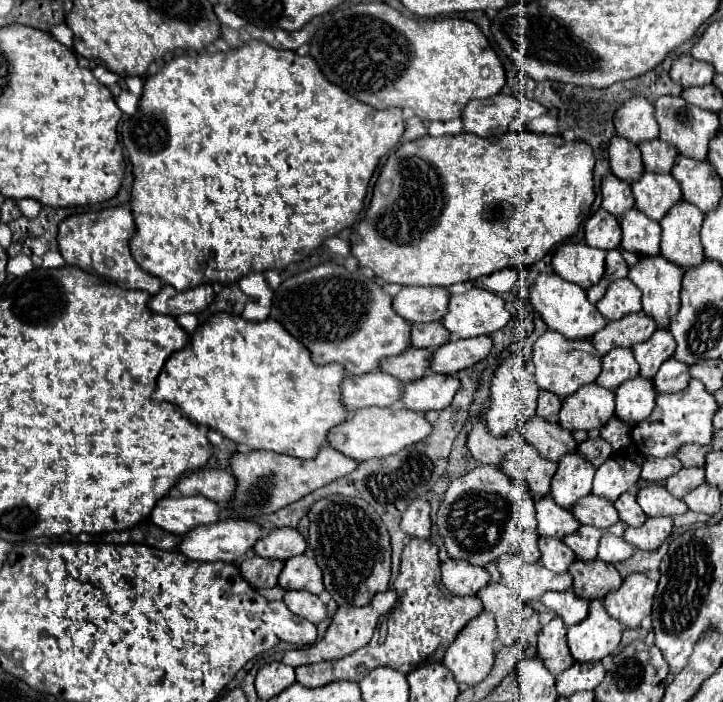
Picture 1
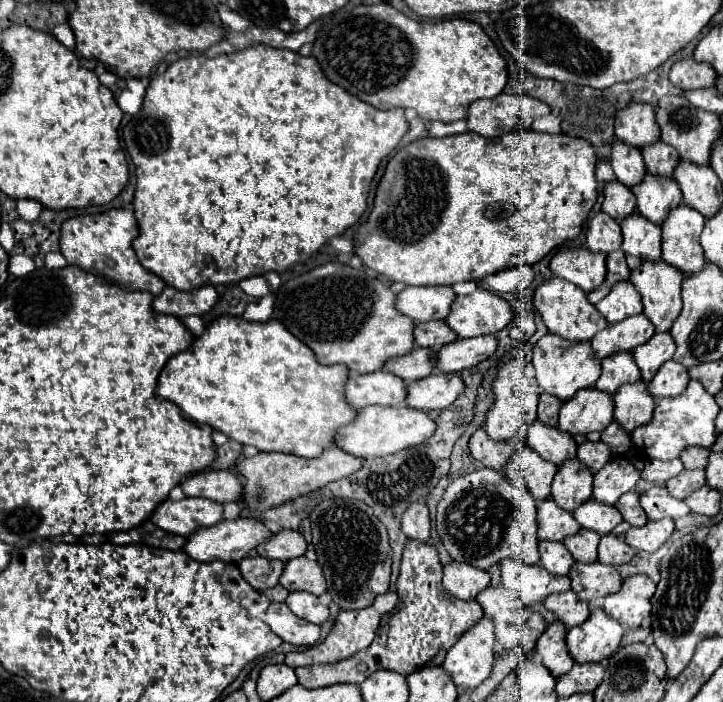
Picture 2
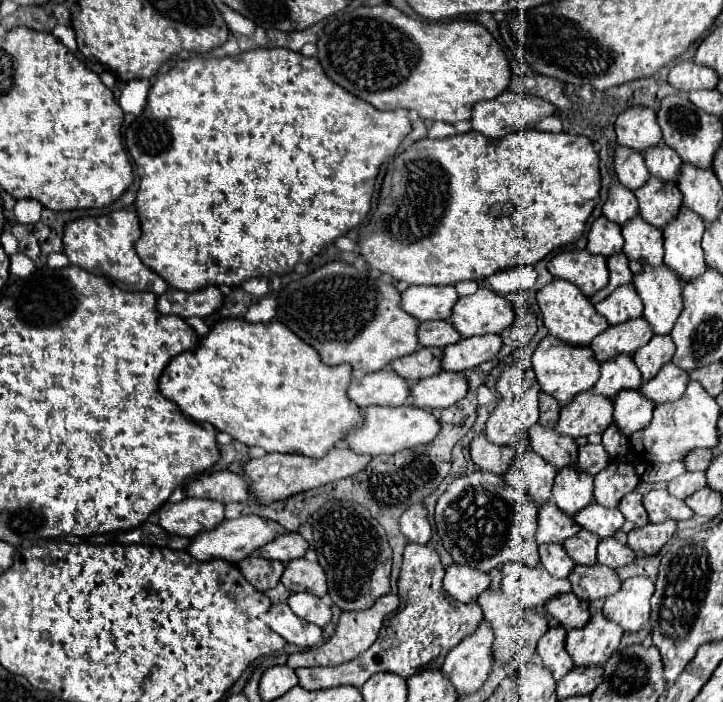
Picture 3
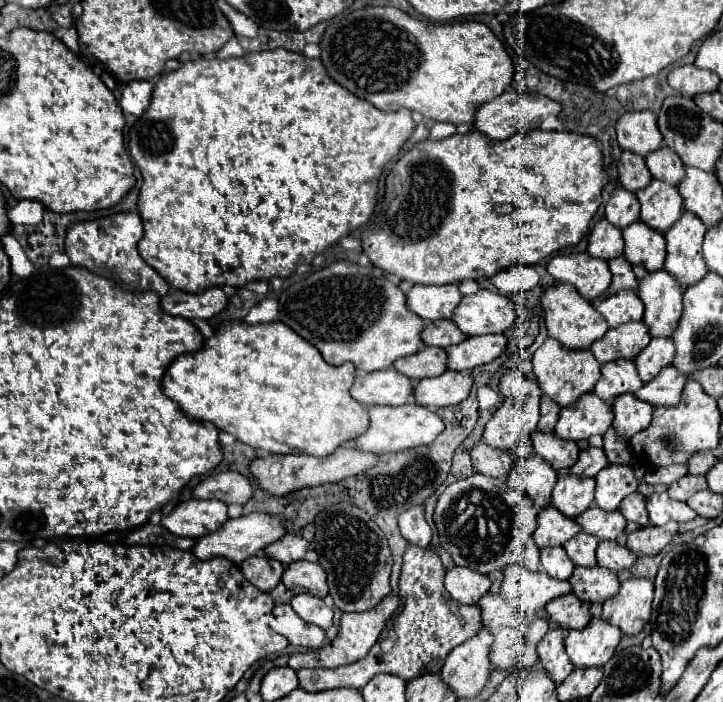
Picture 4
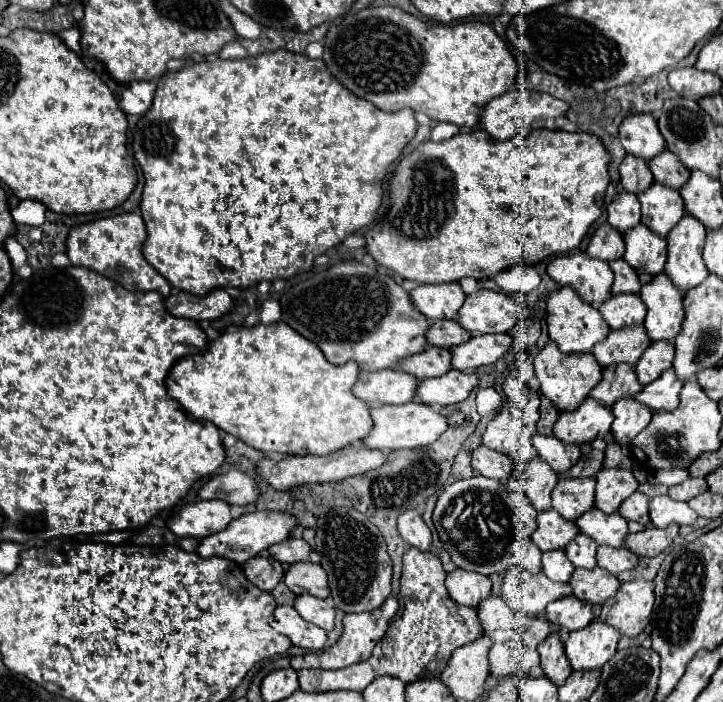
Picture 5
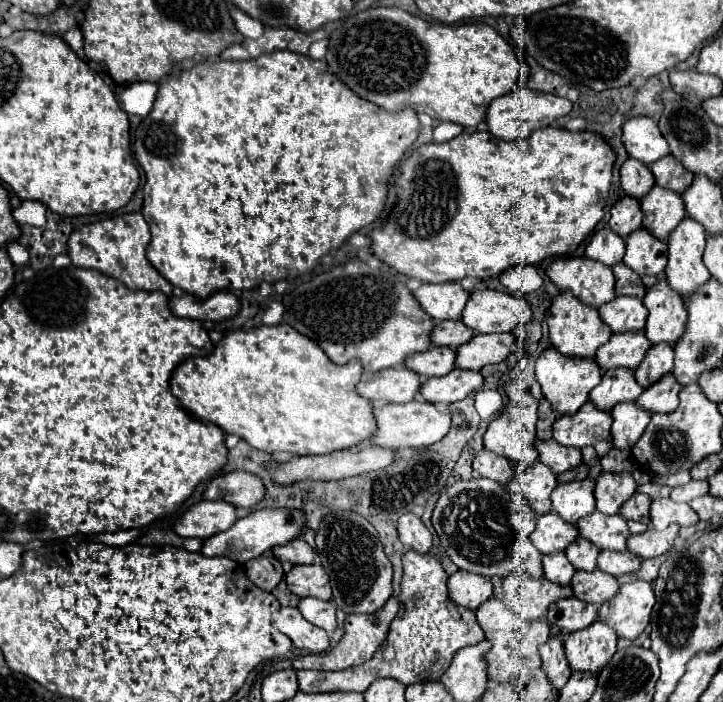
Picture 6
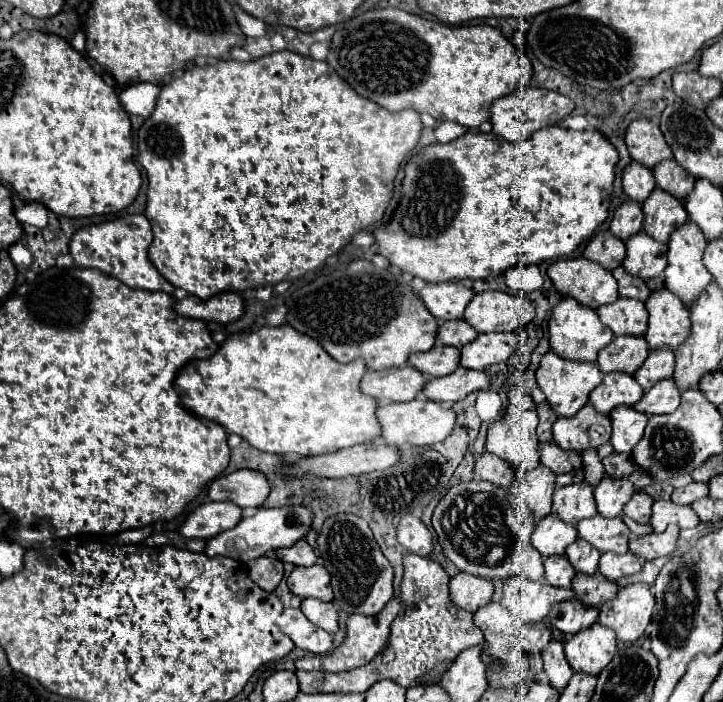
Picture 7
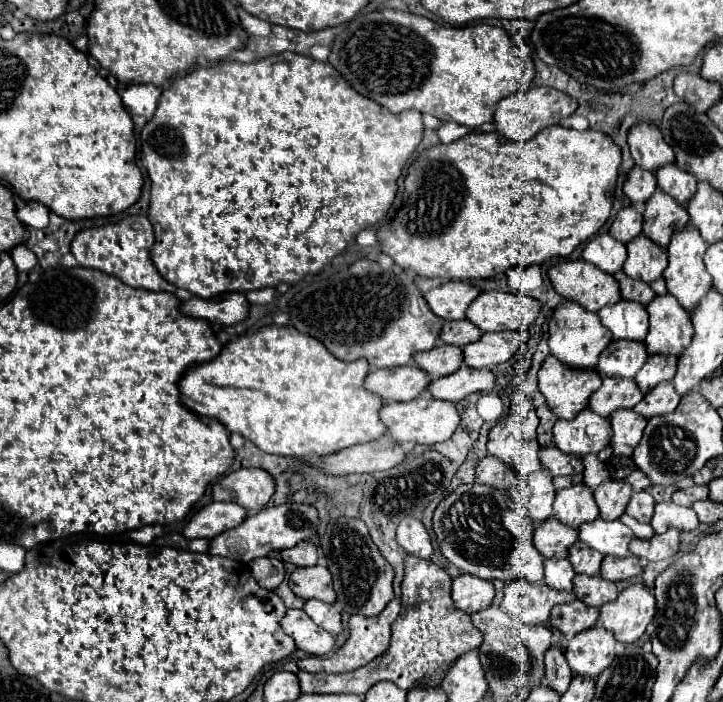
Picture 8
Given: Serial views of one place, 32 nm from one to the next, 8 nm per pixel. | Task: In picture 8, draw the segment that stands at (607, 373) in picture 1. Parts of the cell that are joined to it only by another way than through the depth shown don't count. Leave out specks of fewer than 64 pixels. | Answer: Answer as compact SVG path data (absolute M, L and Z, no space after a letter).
M606 376L602 386L590 396L590 408L608 418L614 410L634 408L642 400L642 392L634 378L622 376Z

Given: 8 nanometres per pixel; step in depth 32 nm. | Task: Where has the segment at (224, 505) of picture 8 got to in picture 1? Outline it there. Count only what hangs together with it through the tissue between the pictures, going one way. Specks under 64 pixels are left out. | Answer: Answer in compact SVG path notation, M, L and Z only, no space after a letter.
M164 496L152 510L150 520L166 532L186 534L198 524L214 524L220 516L220 506L204 496L172 498Z

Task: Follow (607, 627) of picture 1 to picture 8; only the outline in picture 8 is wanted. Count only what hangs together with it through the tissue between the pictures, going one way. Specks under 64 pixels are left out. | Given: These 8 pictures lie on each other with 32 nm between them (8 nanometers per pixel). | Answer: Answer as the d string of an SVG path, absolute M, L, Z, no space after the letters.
M596 624L586 632L570 638L566 648L566 660L574 674L598 676L616 656L616 640L610 630Z

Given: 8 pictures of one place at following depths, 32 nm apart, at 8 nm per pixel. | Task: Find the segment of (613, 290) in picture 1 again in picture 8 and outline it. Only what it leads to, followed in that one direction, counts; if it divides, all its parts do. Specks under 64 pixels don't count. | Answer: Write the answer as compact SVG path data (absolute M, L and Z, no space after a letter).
M620 300L618 304L604 306L598 312L602 324L610 328L614 338L644 340L648 334L648 312L640 302Z

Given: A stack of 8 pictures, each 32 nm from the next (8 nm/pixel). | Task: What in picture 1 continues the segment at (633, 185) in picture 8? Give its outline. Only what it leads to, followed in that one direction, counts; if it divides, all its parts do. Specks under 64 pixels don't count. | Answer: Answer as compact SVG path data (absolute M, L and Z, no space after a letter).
M618 134L612 136L610 146L608 146L608 156L610 156L612 174L622 180L634 182L640 176L640 172L644 170L638 146L626 140L624 136L618 136Z

